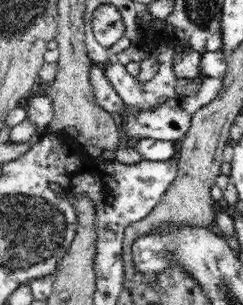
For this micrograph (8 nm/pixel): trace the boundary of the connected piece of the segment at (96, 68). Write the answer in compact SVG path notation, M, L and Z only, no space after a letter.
M107 63L105 65L93 65L90 69L89 82L90 86L93 87L93 98L95 98L97 106L105 109L108 113L120 112L125 115L130 112L130 109L108 81L105 71L107 71Z

